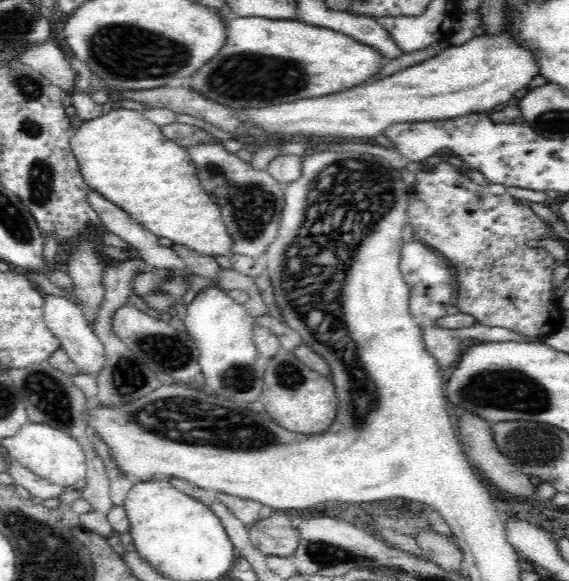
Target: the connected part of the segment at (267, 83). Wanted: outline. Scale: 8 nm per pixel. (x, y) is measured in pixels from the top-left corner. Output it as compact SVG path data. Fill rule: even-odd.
M239 16L225 25L225 39L226 45L218 51L218 55L192 75L192 83L189 87L192 87L195 93L200 93L202 97L236 111L294 103L296 99L320 98L342 92L373 80L373 76L381 68L382 55L377 49L358 43L342 32L308 25L300 19Z

